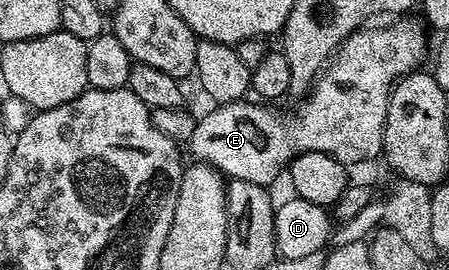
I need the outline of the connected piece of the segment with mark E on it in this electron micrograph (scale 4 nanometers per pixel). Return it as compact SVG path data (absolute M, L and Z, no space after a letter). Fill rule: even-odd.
M397 17L389 23L386 27L373 27L377 25L366 25L361 28L361 30L356 31L348 35L346 39L343 40L341 46L333 52L332 59L329 60L324 71L317 76L307 98L304 100L305 103L297 111L297 116L293 115L280 115L277 111L272 111L272 106L262 105L260 102L252 101L242 101L239 103L222 103L220 105L214 106L212 109L214 111L209 111L205 116L200 116L197 119L197 124L195 129L191 133L191 137L187 140L187 147L189 151L193 154L192 158L198 163L205 163L208 167L213 167L216 171L220 171L222 176L228 177L229 179L238 179L239 181L255 181L255 185L260 187L269 187L273 185L273 182L277 179L277 174L282 174L283 168L292 163L296 155L302 155L308 151L318 151L319 153L327 153L331 157L338 159L340 163L346 165L352 165L352 163L361 163L364 159L373 159L382 154L383 144L385 141L385 118L387 117L387 105L389 104L389 95L393 92L393 86L397 84L397 80L401 78L402 75L410 75L413 71L418 70L422 66L421 63L425 59L425 31L421 28L423 26L422 20L409 19L413 17Z

